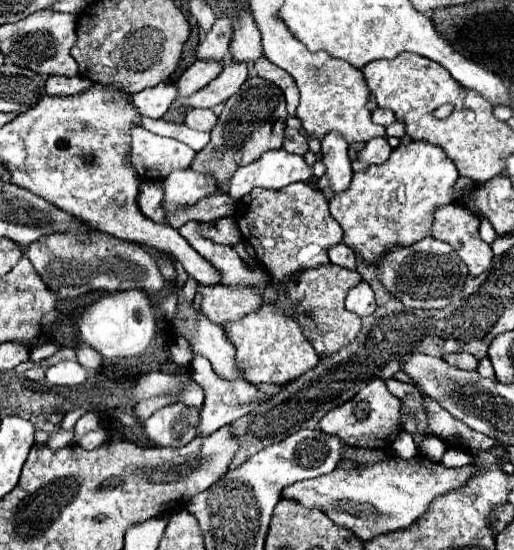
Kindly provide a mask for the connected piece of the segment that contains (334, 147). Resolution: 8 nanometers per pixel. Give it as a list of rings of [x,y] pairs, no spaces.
[[[329,131],[321,139],[321,157],[327,167],[327,175],[331,179],[331,189],[335,193],[345,191],[345,187],[349,187],[351,183],[353,169],[351,159],[347,155],[347,147],[349,147],[347,141],[337,131]]]

